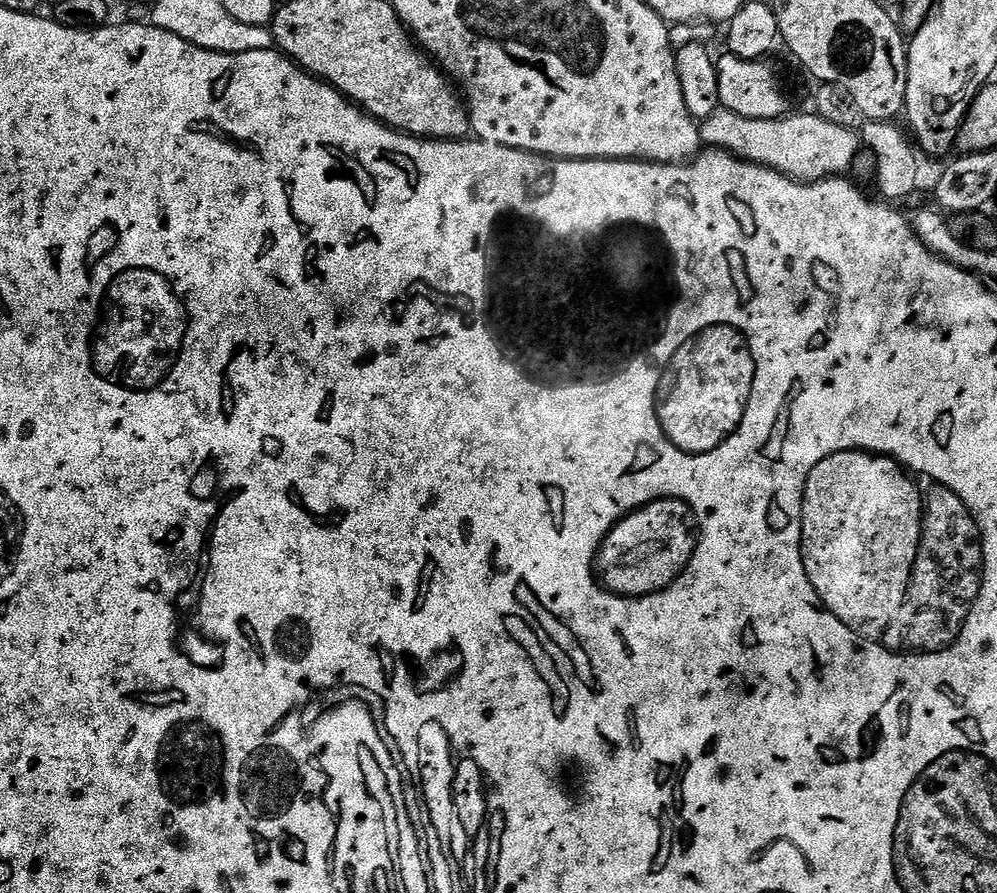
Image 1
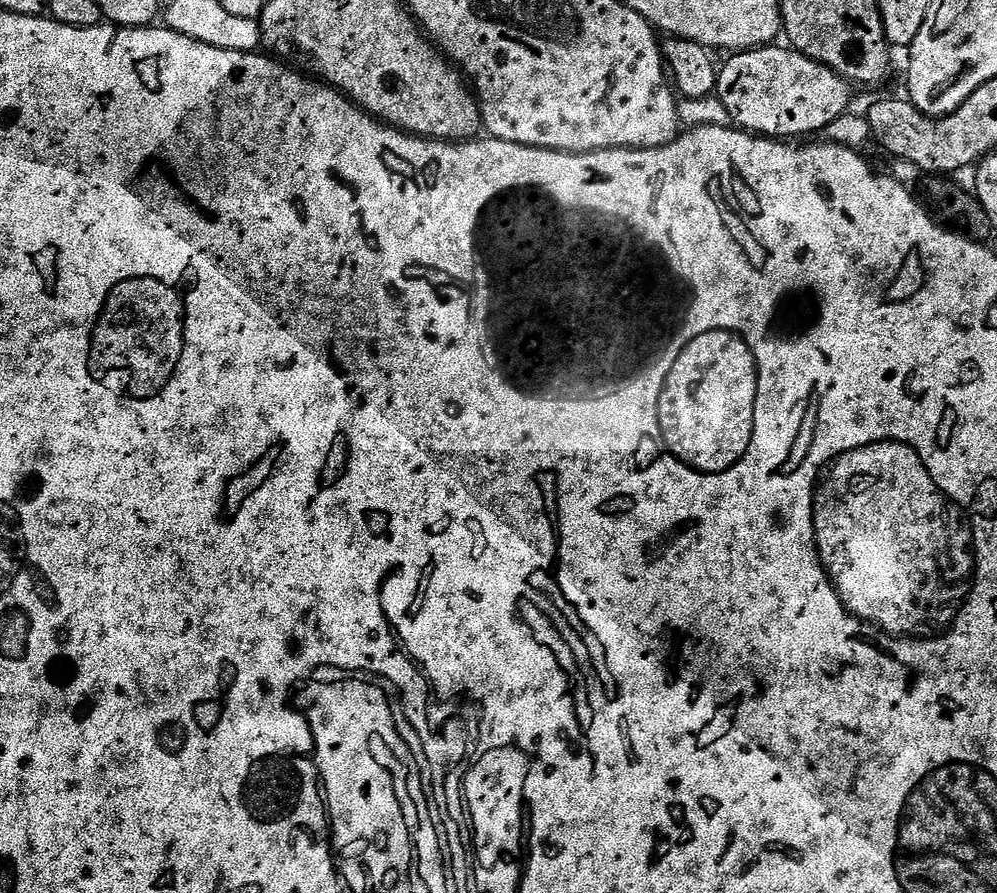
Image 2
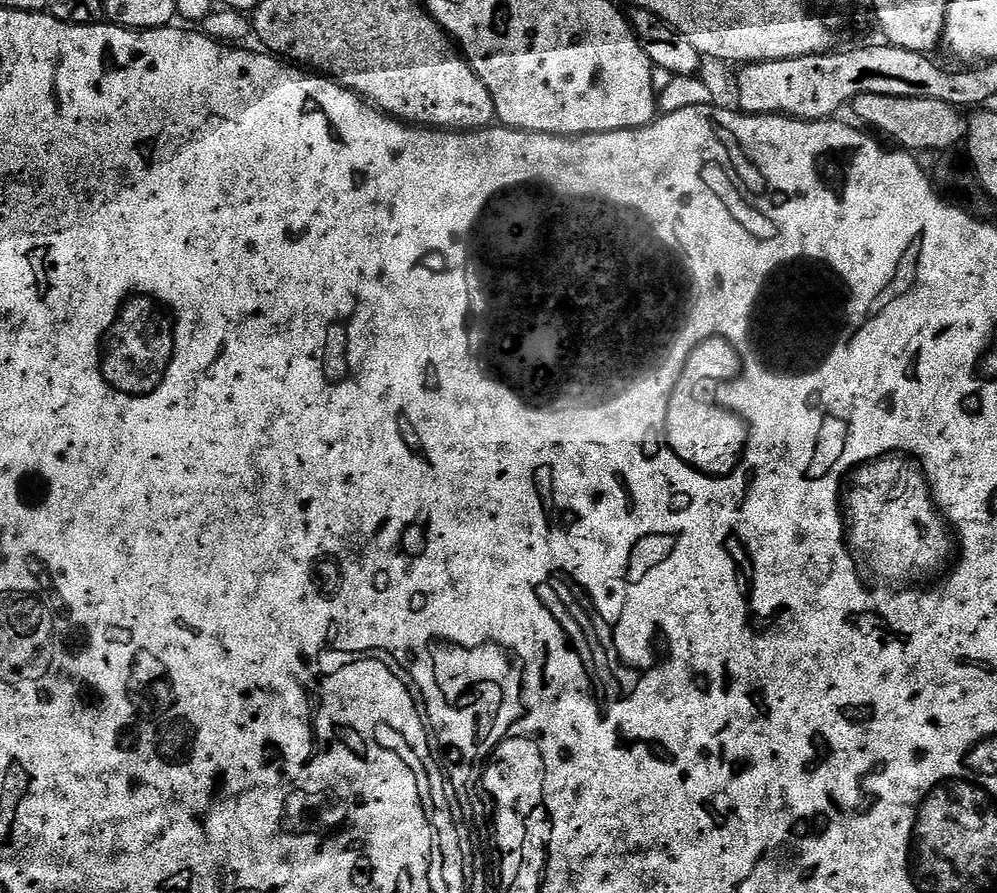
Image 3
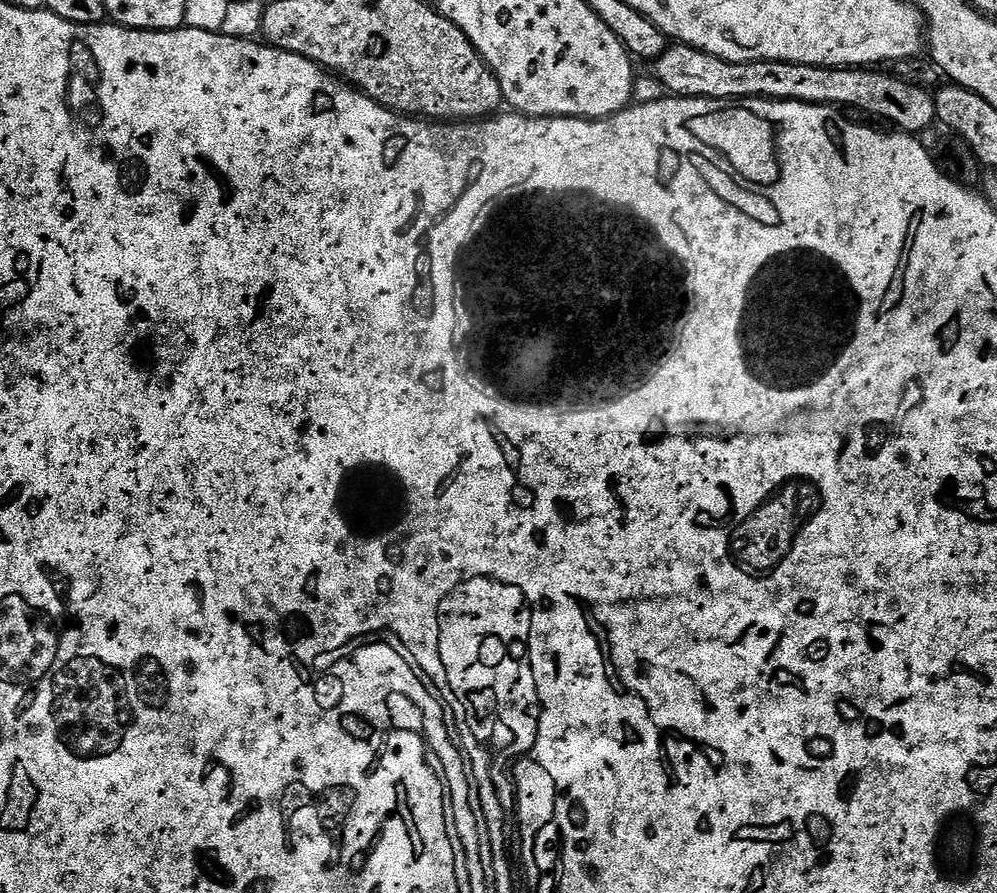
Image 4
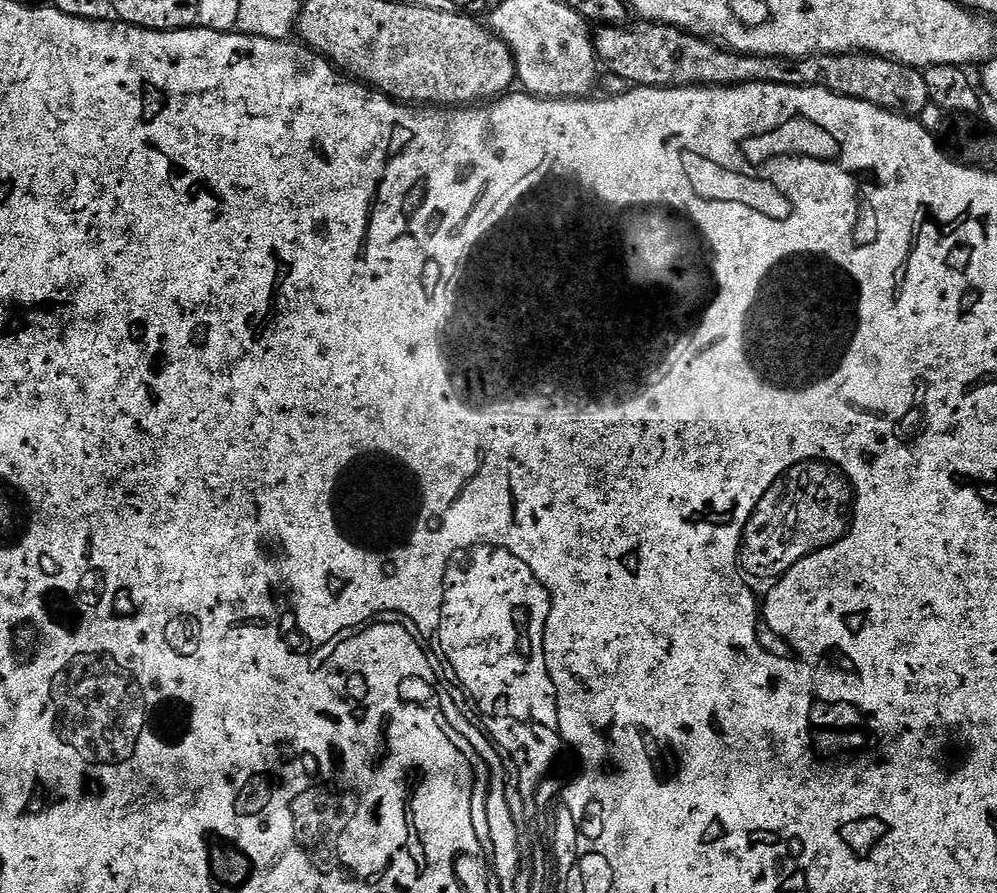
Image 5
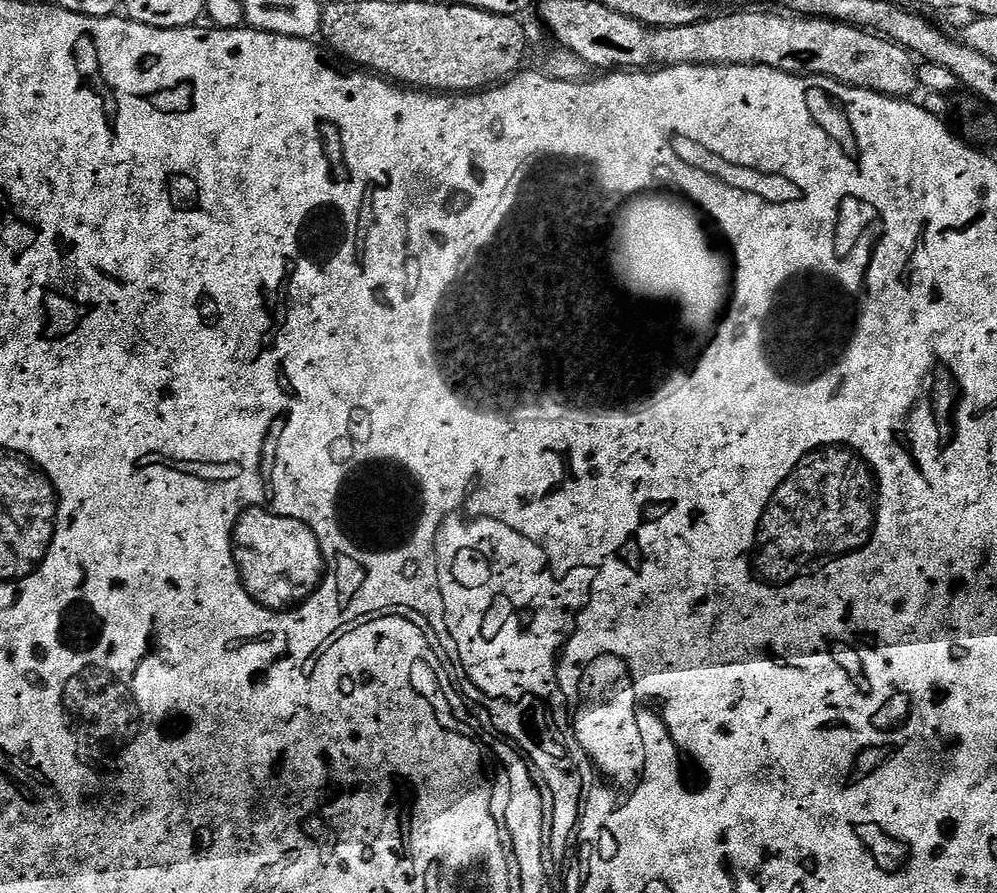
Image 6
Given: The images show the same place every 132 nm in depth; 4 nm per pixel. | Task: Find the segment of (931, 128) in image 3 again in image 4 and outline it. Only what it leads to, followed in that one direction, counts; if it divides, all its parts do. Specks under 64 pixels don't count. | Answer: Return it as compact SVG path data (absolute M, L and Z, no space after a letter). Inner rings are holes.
M679 42L673 43L669 46L657 60L651 65L651 75L658 78L658 82L662 82L665 93L671 94L676 98L695 98L697 100L754 100L757 98L767 98L770 100L800 100L803 104L827 104L829 106L839 106L841 109L849 110L848 108L857 108L860 112L869 112L872 116L881 116L884 120L889 120L890 123L896 124L895 126L899 131L905 134L921 134L927 130L931 124L937 123L936 119L936 101L933 93L927 88L920 88L916 84L911 84L905 80L901 80L899 76L895 74L889 74L884 70L869 70L868 68L815 68L809 64L787 64L786 62L774 62L773 60L751 60L750 62L730 62L729 60L723 60L718 58L714 54L706 54L702 50L698 50L694 46L689 44L681 44Z

